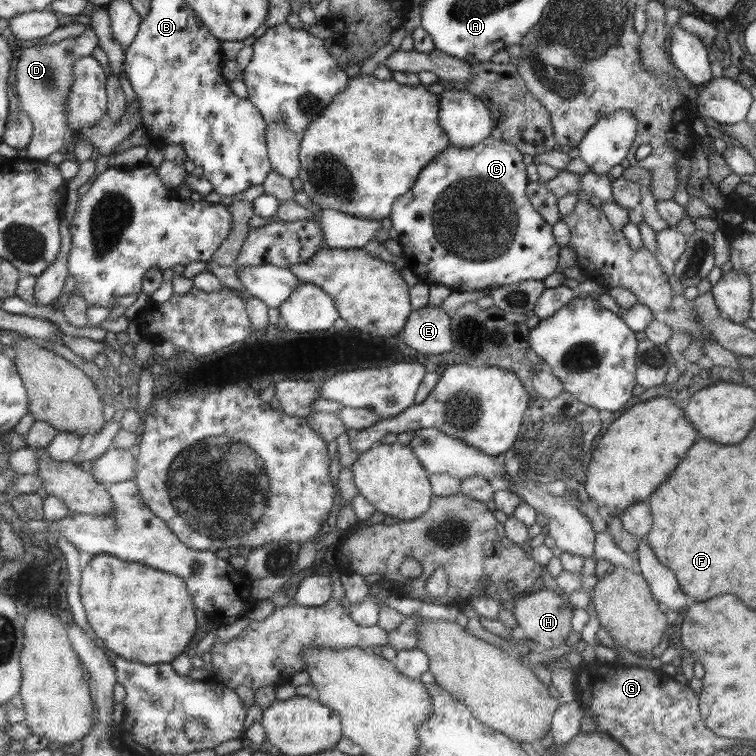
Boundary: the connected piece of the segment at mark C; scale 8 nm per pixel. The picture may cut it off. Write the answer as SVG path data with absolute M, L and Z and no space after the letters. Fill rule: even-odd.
M492 133L485 137L481 142L474 144L472 147L456 147L451 144L447 145L429 164L425 165L416 182L411 189L401 197L396 197L393 201L392 210L388 214L391 221L391 229L395 230L397 238L395 240L401 245L402 254L400 263L405 265L421 283L427 285L440 284L446 286L452 292L471 292L473 290L493 290L500 286L523 282L524 280L543 281L549 274L553 274L557 267L557 244L553 242L551 228L544 221L543 216L535 209L532 201L528 198L529 184L529 166L525 166L525 154L521 154L513 143L505 141Z

